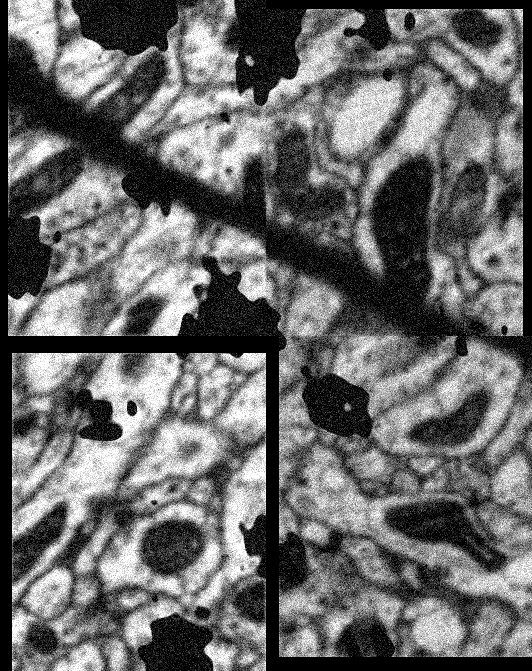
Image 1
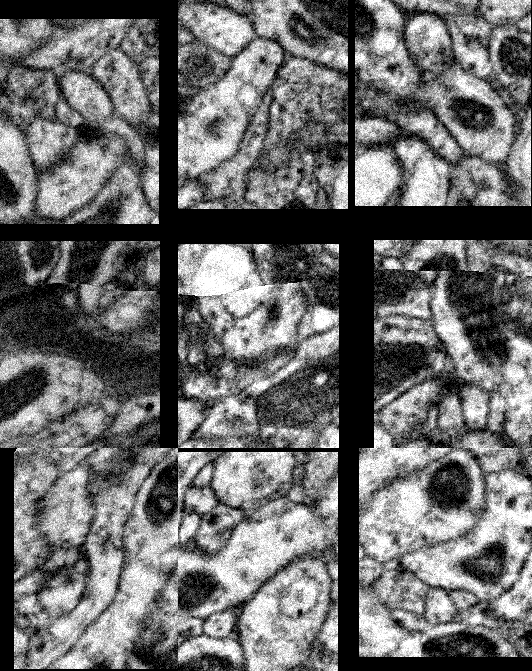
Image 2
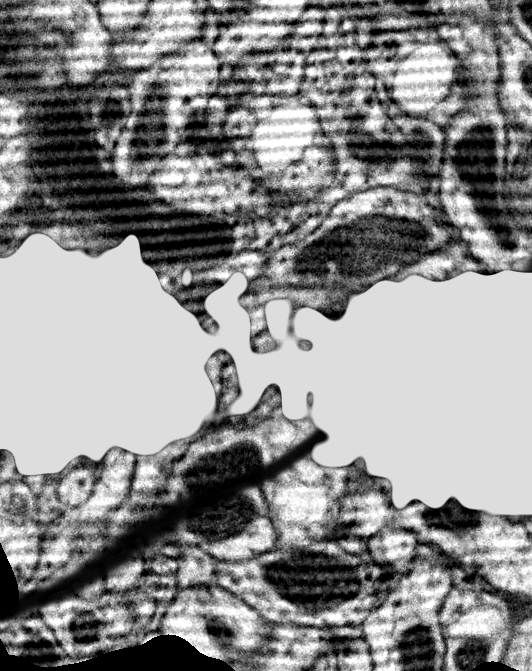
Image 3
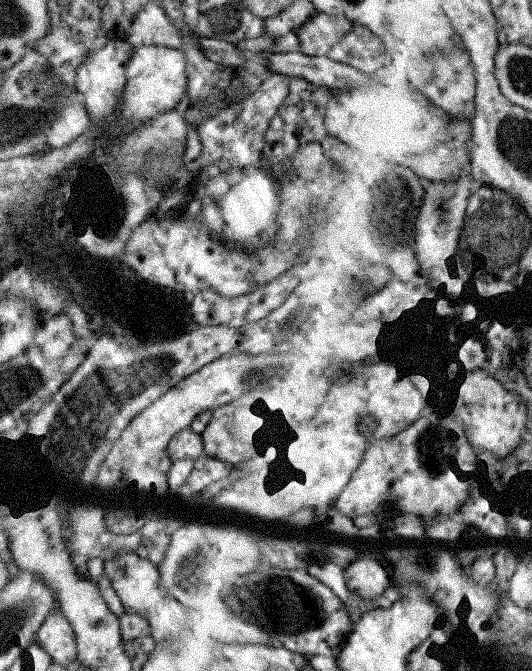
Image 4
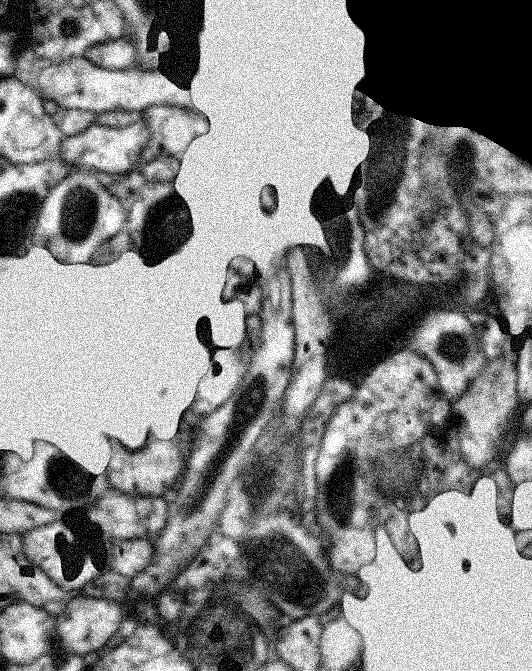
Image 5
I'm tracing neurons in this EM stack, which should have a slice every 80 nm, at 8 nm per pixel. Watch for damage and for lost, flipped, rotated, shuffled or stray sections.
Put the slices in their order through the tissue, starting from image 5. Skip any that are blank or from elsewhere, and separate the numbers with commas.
5, 4, 3, 2, 1

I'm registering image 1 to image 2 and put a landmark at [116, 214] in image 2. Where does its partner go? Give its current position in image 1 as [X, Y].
[145, 87]

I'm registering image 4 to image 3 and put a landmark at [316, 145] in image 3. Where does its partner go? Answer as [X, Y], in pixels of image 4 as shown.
[282, 217]

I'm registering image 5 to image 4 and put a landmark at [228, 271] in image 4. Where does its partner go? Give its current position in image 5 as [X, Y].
[357, 427]

